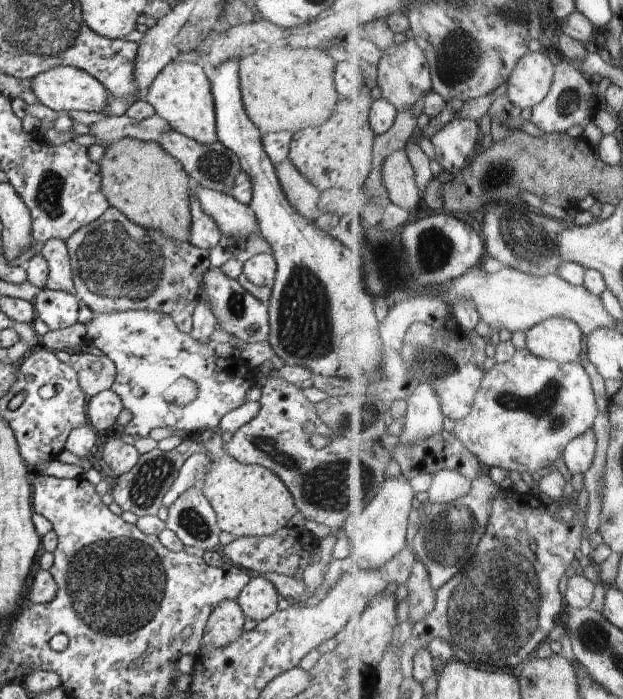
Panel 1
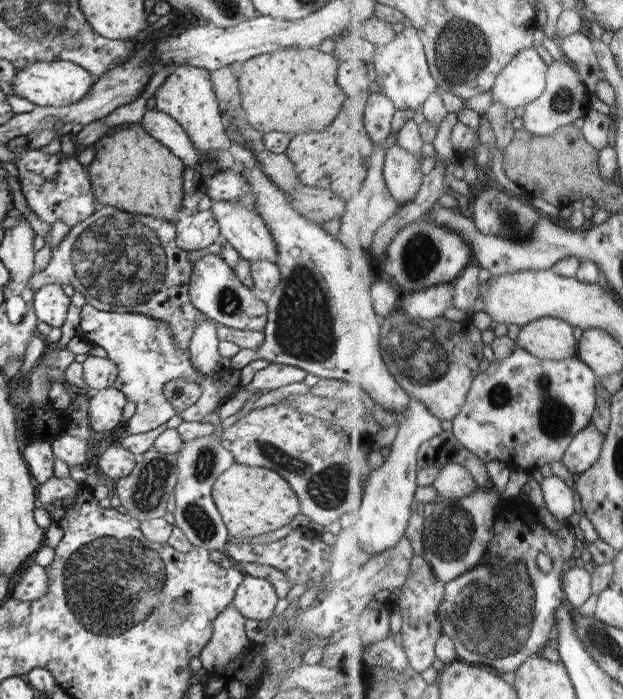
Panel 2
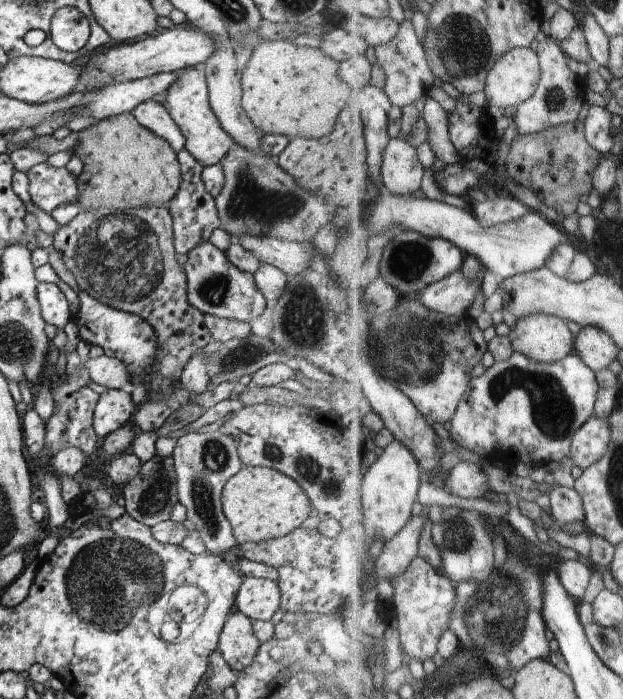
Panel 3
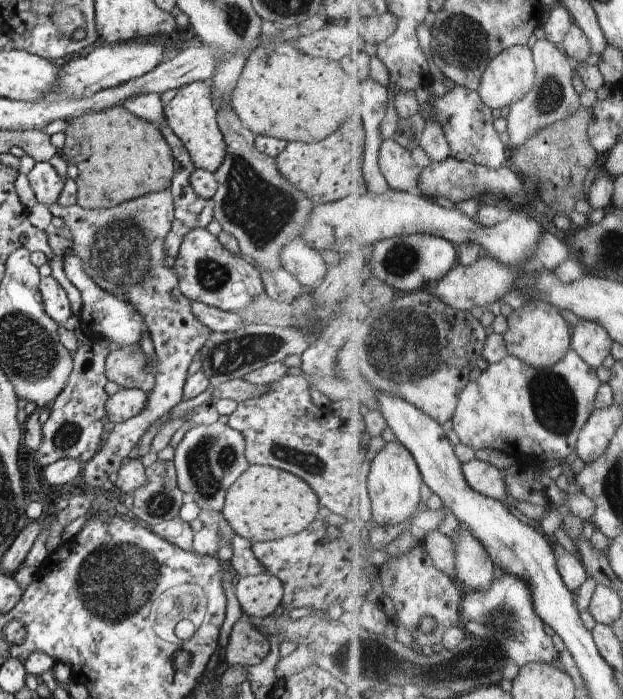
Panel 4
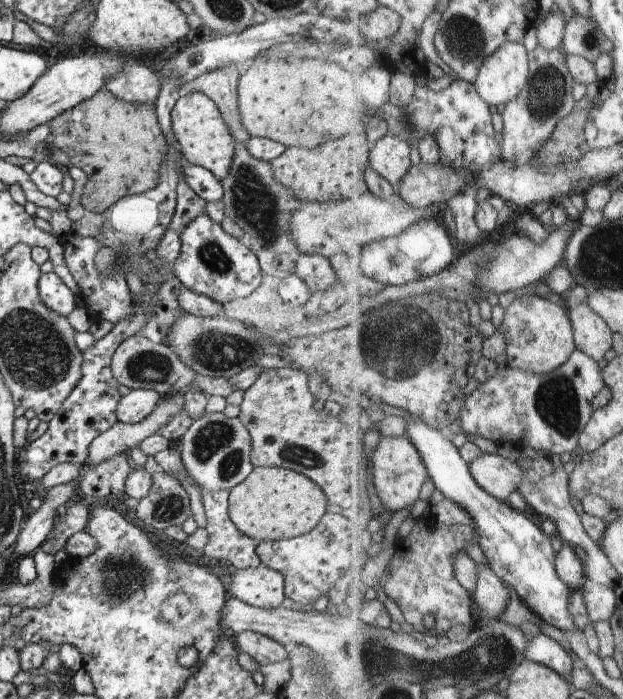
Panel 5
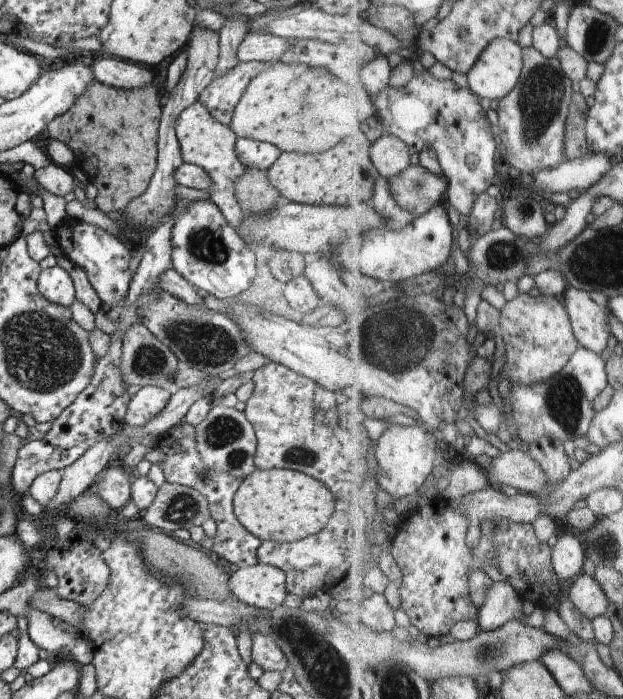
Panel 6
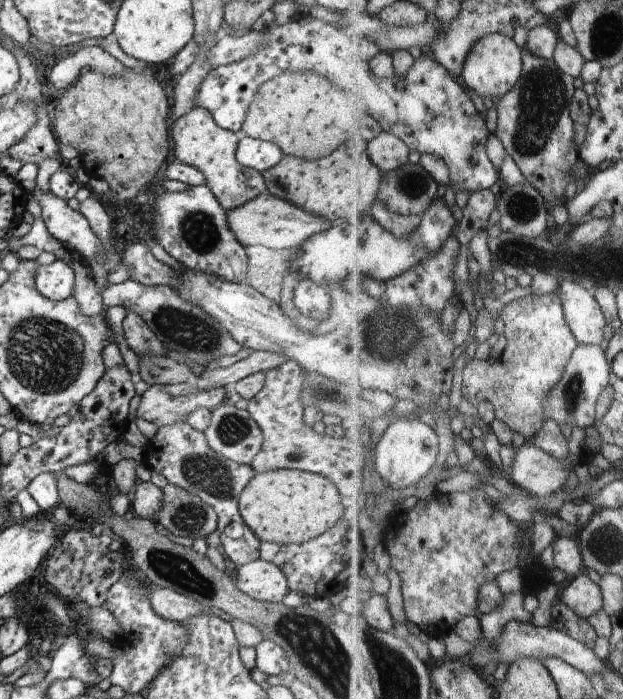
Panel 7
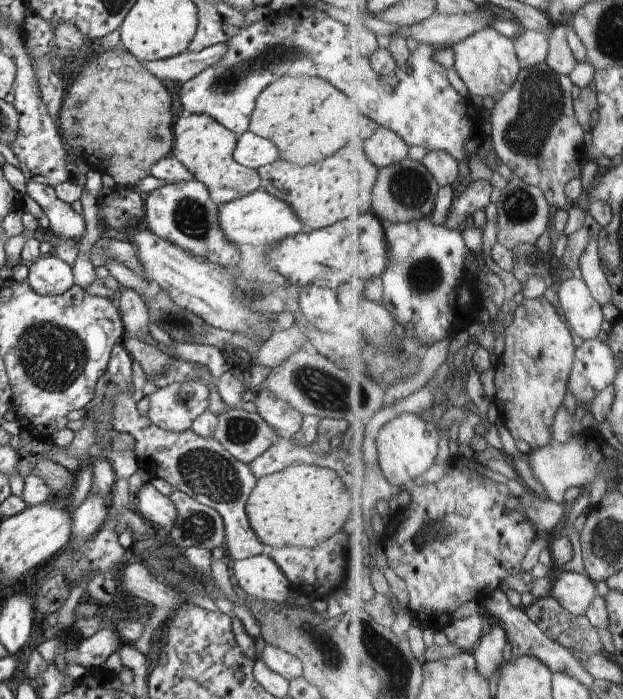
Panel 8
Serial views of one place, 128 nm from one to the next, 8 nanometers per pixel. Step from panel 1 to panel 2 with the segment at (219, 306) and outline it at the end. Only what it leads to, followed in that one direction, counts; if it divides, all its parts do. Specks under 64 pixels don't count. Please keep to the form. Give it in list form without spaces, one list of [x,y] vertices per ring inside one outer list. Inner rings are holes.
[[[208,254],[194,263],[189,298],[192,305],[206,318],[227,328],[253,332],[264,329],[267,324],[265,298],[259,292],[243,286],[222,256]]]

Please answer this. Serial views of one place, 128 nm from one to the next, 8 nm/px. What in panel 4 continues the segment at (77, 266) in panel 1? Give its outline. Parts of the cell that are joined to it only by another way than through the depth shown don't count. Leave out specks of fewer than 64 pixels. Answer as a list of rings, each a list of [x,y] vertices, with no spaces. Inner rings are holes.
[[[170,188],[132,198],[112,208],[91,211],[78,204],[64,208],[57,202],[47,208],[52,216],[64,219],[64,227],[71,229],[72,248],[84,262],[88,276],[92,276],[102,290],[130,302],[141,313],[158,358],[156,386],[148,393],[144,410],[130,420],[116,423],[112,432],[104,437],[99,451],[83,464],[86,486],[90,484],[98,493],[105,493],[116,484],[120,468],[134,455],[140,437],[183,400],[188,366],[206,344],[211,330],[192,314],[190,301],[180,290],[176,269],[164,266],[167,256],[164,240],[174,220],[174,198]]]

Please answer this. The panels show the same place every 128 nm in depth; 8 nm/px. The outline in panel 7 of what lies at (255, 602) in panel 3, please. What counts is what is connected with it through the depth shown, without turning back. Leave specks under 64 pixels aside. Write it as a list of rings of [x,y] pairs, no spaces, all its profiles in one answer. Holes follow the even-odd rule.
[[[260,557],[237,567],[236,586],[260,602],[282,603],[290,591],[286,575],[275,564]]]

